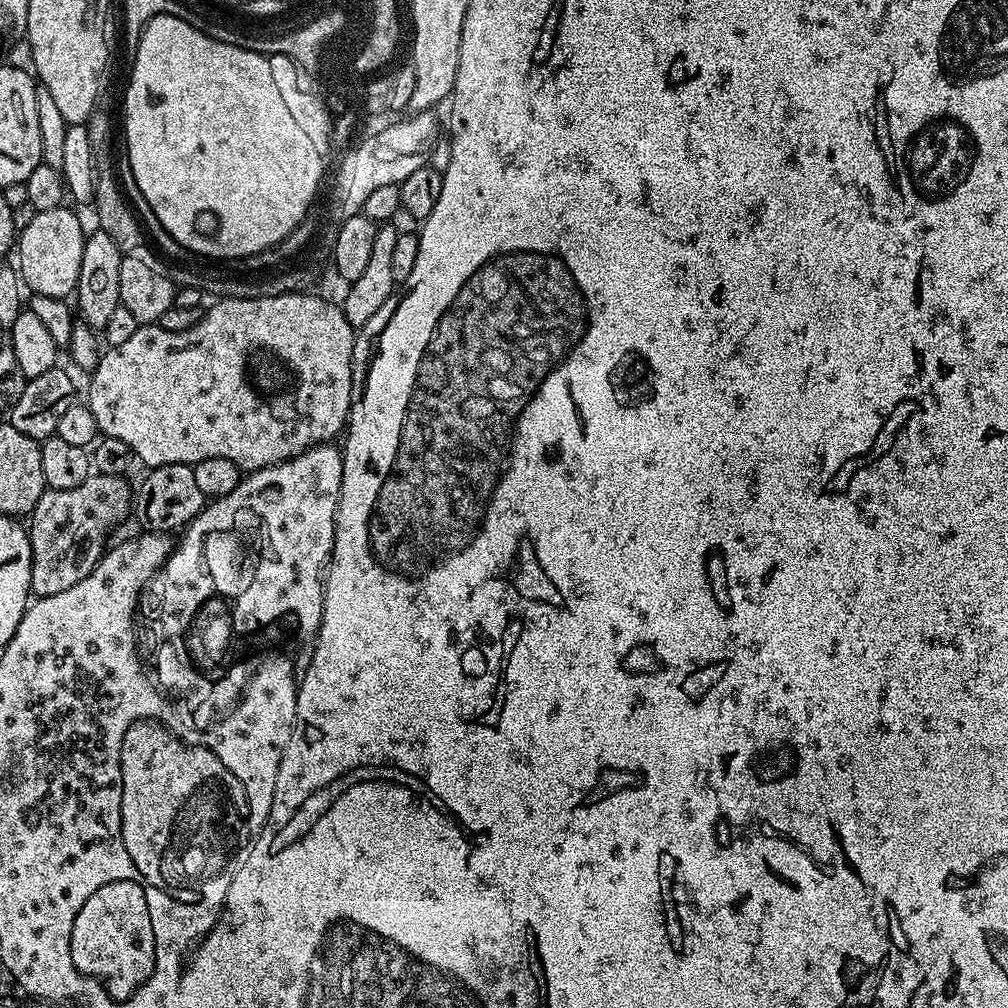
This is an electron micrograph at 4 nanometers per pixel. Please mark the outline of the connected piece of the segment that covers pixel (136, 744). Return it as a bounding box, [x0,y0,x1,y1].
[122,722,223,838]

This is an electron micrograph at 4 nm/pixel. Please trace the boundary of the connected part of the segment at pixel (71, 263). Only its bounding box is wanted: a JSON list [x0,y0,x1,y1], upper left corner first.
[18,206,86,300]

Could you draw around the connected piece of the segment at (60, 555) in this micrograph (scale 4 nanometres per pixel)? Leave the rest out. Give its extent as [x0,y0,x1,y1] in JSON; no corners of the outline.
[27,474,134,597]

